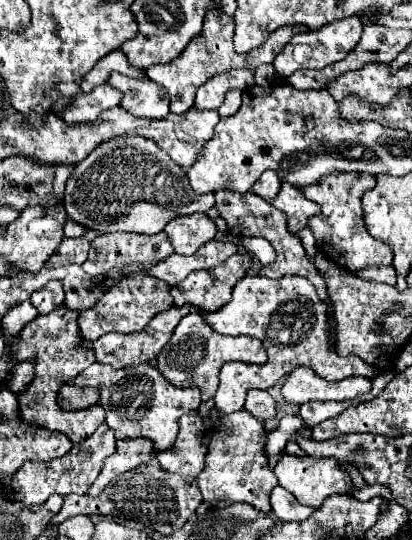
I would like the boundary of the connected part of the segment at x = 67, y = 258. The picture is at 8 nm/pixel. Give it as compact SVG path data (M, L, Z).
M85 236L77 238L65 238L59 246L59 250L47 260L47 268L57 268L63 264L83 264L87 260L89 240Z

